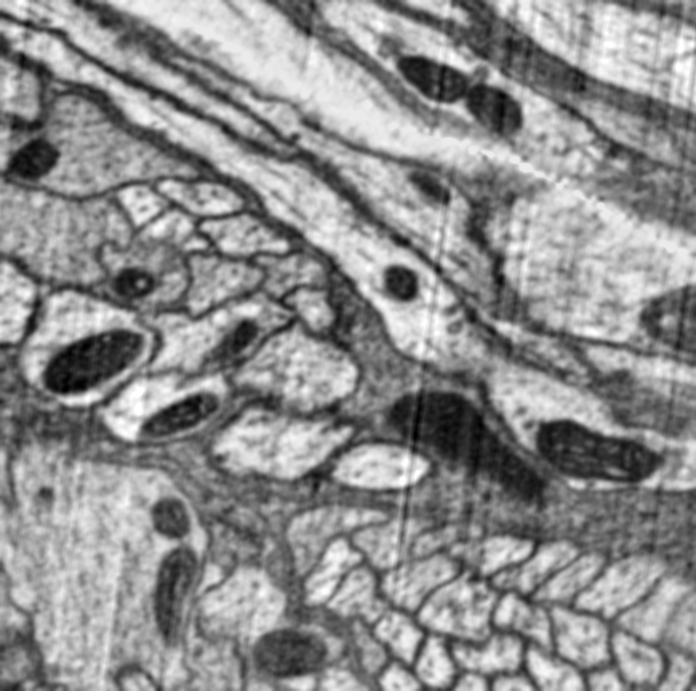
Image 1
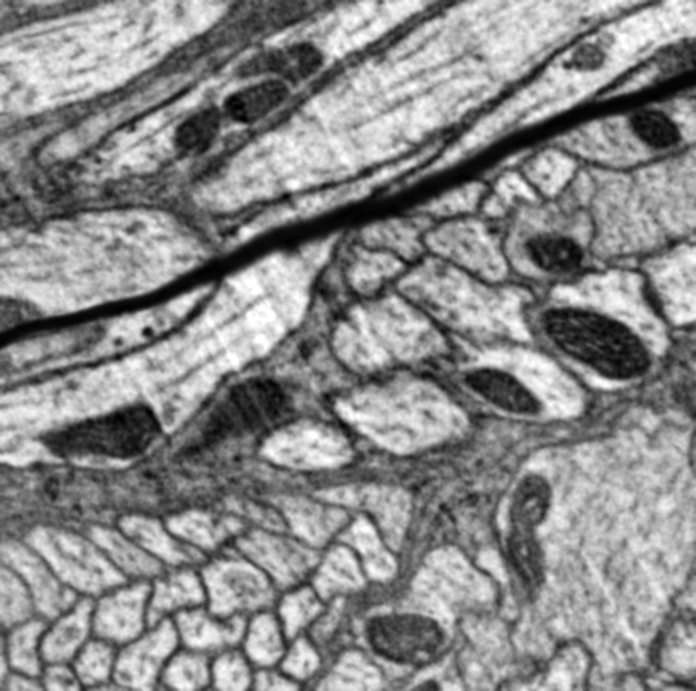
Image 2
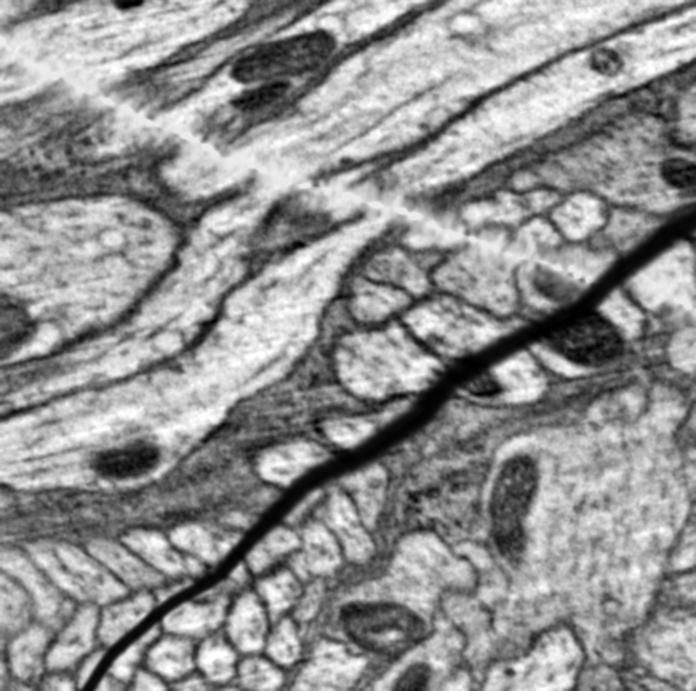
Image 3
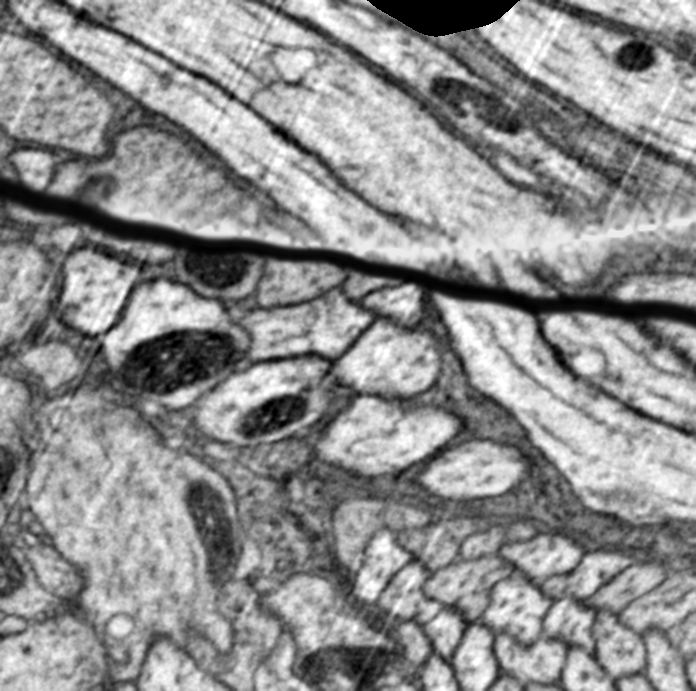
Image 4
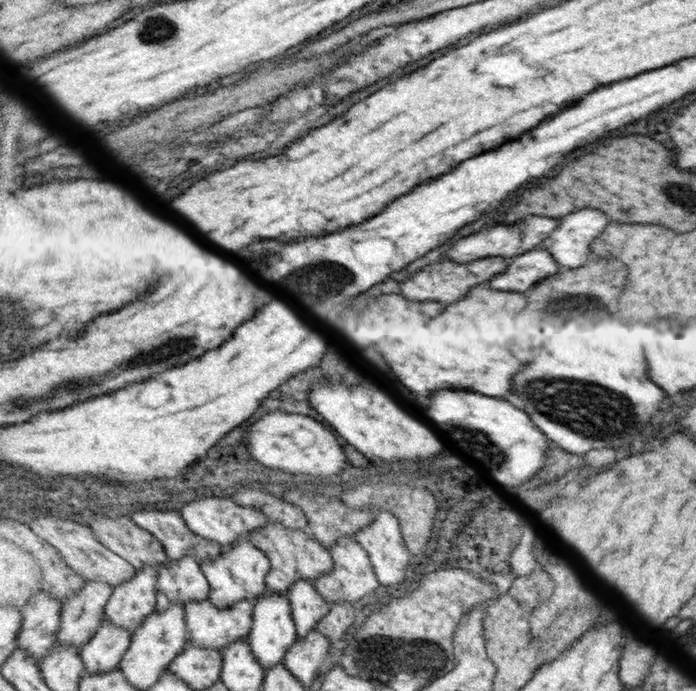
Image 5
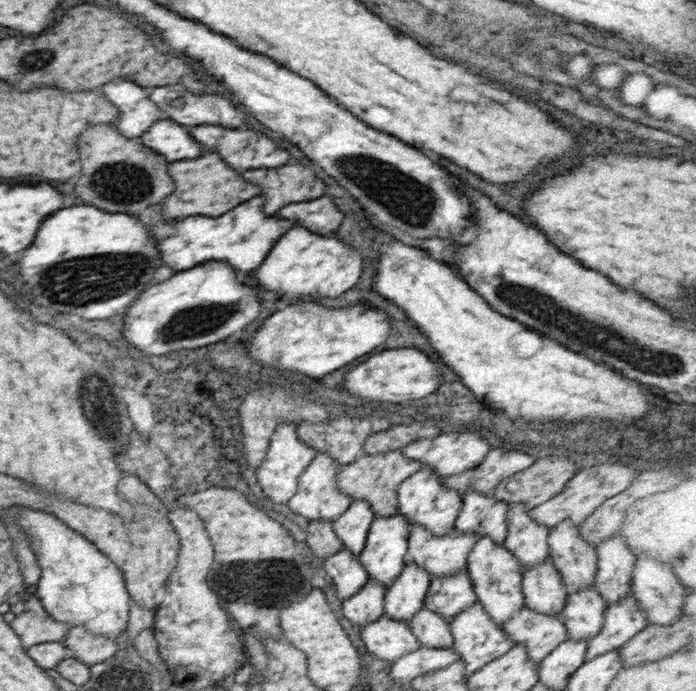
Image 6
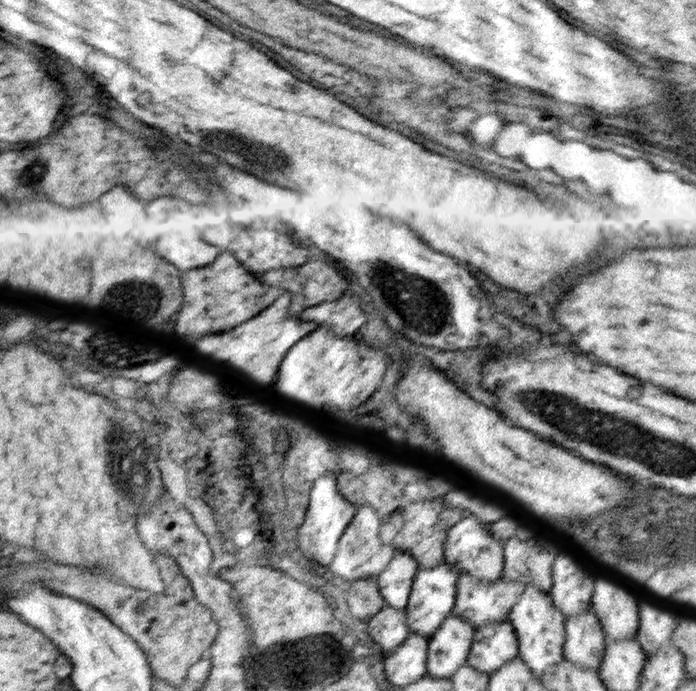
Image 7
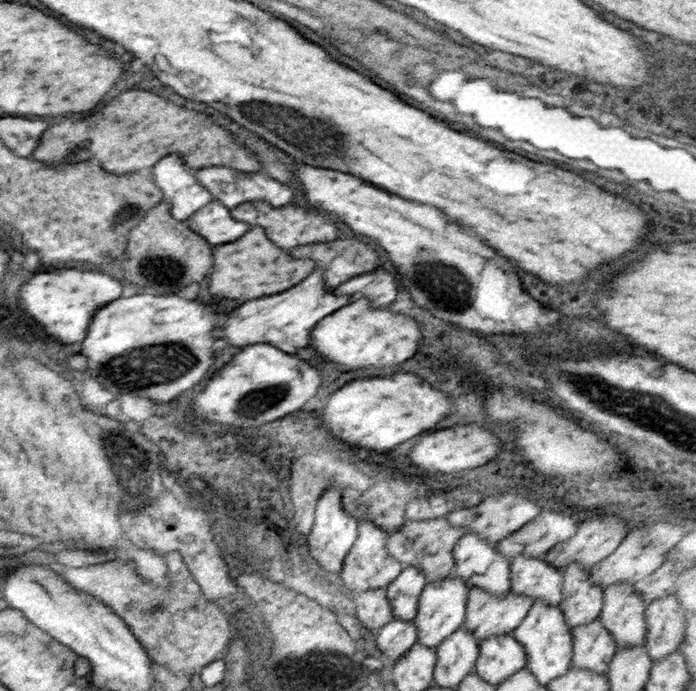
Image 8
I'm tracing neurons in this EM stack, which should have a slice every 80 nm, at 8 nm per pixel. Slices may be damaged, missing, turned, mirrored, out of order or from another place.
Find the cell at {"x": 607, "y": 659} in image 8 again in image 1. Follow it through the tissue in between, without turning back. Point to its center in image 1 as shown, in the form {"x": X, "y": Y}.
{"x": 606, "y": 686}

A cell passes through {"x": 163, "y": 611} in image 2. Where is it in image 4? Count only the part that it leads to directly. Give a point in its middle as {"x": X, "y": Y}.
{"x": 568, "y": 621}

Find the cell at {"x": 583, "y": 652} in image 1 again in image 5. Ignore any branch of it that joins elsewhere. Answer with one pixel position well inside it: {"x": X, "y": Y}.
{"x": 129, "y": 602}

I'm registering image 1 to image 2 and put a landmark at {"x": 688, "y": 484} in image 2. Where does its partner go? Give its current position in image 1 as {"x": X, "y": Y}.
{"x": 15, "y": 496}

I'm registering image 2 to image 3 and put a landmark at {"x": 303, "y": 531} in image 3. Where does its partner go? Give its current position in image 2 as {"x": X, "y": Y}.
{"x": 322, "y": 543}

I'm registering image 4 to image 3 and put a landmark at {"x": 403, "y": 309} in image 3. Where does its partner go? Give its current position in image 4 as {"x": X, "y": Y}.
{"x": 361, "y": 314}

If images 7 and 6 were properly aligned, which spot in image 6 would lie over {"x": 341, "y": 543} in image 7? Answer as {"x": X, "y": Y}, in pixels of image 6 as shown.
{"x": 304, "y": 477}

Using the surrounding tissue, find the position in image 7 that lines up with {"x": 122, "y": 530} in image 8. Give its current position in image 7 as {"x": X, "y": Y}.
{"x": 114, "y": 521}

